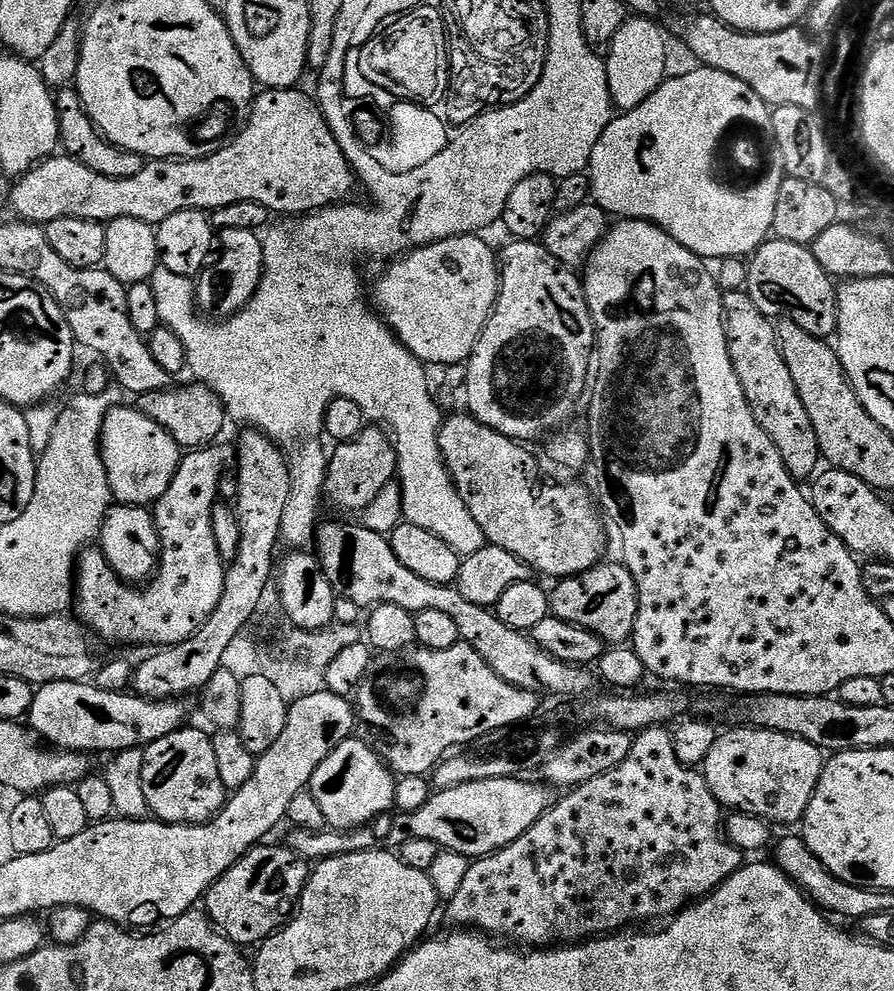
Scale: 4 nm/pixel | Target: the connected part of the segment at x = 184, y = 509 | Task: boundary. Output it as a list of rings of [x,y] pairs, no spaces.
[[[209,446],[197,448],[181,455],[180,465],[170,482],[170,490],[154,505],[154,519],[160,539],[160,563],[146,586],[136,587],[120,579],[108,565],[108,560],[99,547],[89,546],[80,553],[74,569],[74,604],[80,607],[79,619],[97,637],[112,644],[156,644],[157,649],[171,648],[190,639],[214,614],[224,593],[225,561],[221,560],[218,545],[214,540],[212,506],[217,503],[225,479],[224,464],[231,465],[234,452],[231,447]]]

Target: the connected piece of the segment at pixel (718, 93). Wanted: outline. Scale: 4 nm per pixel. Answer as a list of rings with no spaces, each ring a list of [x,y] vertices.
[[[696,66],[693,72],[674,76],[665,79],[642,106],[621,111],[606,126],[586,169],[591,180],[591,199],[609,217],[645,220],[658,225],[686,246],[686,250],[705,261],[751,257],[769,239],[774,208],[768,208],[768,204],[752,204],[752,200],[760,200],[760,196],[732,196],[732,192],[716,188],[712,176],[708,176],[708,156],[712,156],[712,144],[716,144],[716,136],[720,136],[720,128],[724,128],[728,120],[752,116],[752,120],[764,120],[764,124],[768,124],[772,120],[770,105],[749,84],[722,70]]]

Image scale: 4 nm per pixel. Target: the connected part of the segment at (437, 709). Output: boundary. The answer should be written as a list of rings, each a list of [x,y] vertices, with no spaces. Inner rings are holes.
[[[461,642],[450,646],[450,650],[420,648],[412,654],[397,672],[382,677],[377,684],[372,678],[363,680],[360,689],[354,693],[358,720],[363,727],[364,724],[368,727],[368,732],[372,735],[372,749],[397,777],[427,777],[441,759],[447,757],[457,746],[473,744],[486,734],[503,728],[523,725],[531,721],[528,719],[540,708],[541,701],[537,693],[522,690],[510,682],[502,682],[502,678],[498,678],[498,674],[490,670],[488,663],[469,644]]]

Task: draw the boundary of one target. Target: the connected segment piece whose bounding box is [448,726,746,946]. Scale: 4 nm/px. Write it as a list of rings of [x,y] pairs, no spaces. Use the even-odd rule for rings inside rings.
[[[657,726],[647,728],[644,732],[635,733],[632,749],[626,758],[614,770],[605,776],[594,778],[585,784],[578,784],[567,793],[565,800],[557,799],[551,810],[543,816],[522,838],[510,842],[502,850],[492,852],[489,856],[473,859],[472,864],[464,872],[452,901],[448,904],[448,920],[452,926],[459,926],[464,930],[472,930],[487,934],[492,938],[505,936],[505,941],[515,942],[520,946],[567,946],[579,944],[589,938],[599,938],[609,934],[619,933],[629,926],[636,926],[639,920],[656,920],[659,916],[671,918],[678,912],[684,911],[689,904],[703,900],[709,892],[713,892],[726,878],[730,878],[746,863],[745,853],[741,852],[735,844],[726,839],[726,816],[721,804],[716,801],[710,786],[706,782],[703,771],[688,768],[678,762],[678,754],[674,750],[674,738],[667,727]]]

